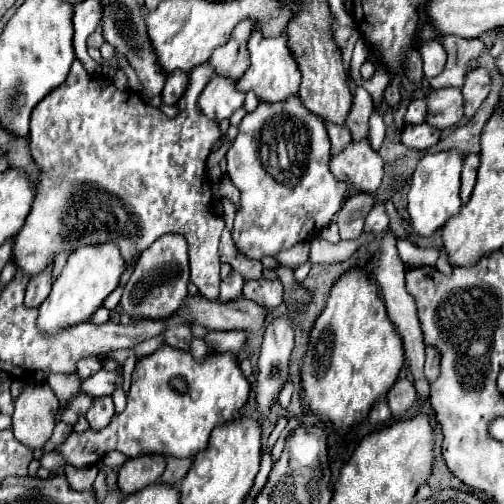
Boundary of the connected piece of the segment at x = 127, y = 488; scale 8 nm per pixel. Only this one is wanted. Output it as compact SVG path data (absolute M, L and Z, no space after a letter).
M144 454L138 458L128 458L118 472L118 486L120 486L122 494L128 496L132 492L138 492L138 490L158 482L164 468L166 468L166 460L160 454L158 456Z

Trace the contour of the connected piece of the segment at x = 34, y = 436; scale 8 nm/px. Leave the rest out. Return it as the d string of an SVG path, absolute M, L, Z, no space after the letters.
M46 382L32 384L14 404L12 432L16 440L24 442L28 448L42 448L52 436L56 414L60 410L56 394Z

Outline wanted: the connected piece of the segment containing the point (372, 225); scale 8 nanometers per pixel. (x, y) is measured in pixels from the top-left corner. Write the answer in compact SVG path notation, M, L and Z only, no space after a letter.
M376 204L364 222L364 232L372 232L372 234L382 234L388 228L388 214L384 210L384 204Z

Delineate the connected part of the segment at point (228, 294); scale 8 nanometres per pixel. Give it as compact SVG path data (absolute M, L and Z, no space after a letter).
M232 272L226 280L222 280L222 286L220 286L220 302L232 302L236 298L242 298L242 286L244 286L244 280L240 278L238 272Z

